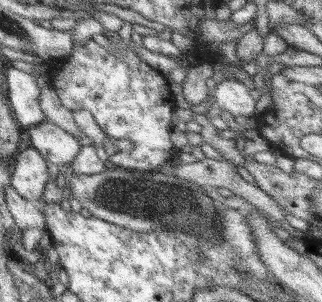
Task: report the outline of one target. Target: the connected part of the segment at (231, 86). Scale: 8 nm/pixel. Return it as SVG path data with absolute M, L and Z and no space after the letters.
M225 79L214 85L213 89L216 106L224 112L233 117L254 115L257 102L250 96L250 89L243 82Z

